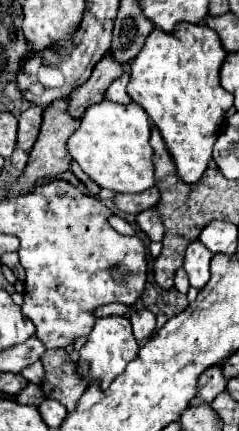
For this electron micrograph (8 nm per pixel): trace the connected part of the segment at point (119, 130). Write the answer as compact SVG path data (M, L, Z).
M101 100L99 104L93 104L85 110L79 128L67 140L67 152L81 166L81 170L101 188L109 188L115 192L143 192L155 184L153 148L149 146L149 136L151 136L151 120L141 106L133 102L123 106L109 100Z

